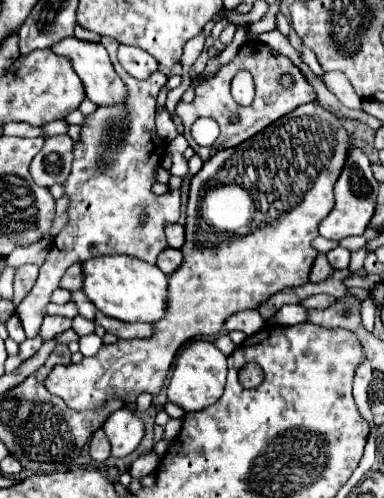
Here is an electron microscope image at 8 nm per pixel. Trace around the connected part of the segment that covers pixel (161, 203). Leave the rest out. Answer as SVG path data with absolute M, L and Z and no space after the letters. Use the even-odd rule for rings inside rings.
M102 36L100 42L108 50L116 74L124 80L128 98L124 104L104 108L98 106L80 126L80 140L74 144L72 172L64 182L64 192L70 196L70 220L54 238L54 248L40 268L40 276L32 292L18 304L18 318L28 338L38 334L50 294L58 288L58 280L66 268L70 268L70 264L102 254L128 254L156 264L156 256L168 246L164 222L178 222L180 218L180 189L169 190L160 196L150 190L156 182L156 168L160 166L166 148L164 140L156 132L154 110L156 96L166 84L168 76L156 70L148 80L136 80L116 60L118 42L108 36ZM144 212L148 214L148 220L146 224L140 224L140 214Z

